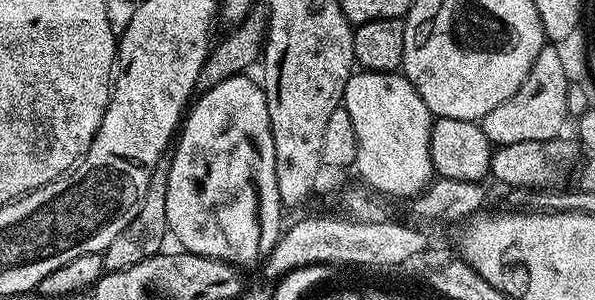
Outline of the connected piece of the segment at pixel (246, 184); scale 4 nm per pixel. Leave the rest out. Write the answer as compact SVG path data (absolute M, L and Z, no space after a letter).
M243 73L236 74L233 78L223 80L222 84L217 84L209 91L201 93L199 97L191 103L190 109L182 119L182 125L178 130L178 137L174 142L174 151L171 153L172 163L169 172L169 187L166 195L166 220L171 237L176 237L181 242L183 249L189 254L206 256L207 258L217 258L223 262L231 262L237 268L252 266L263 263L267 259L268 253L276 247L282 233L280 227L280 213L282 207L278 196L278 180L276 179L276 169L274 168L274 136L270 128L270 112L266 108L266 96L264 95L263 85L256 82L250 76Z

